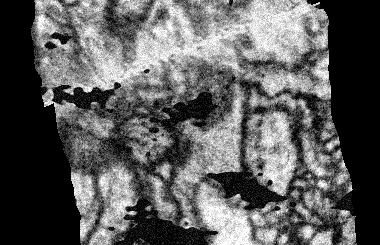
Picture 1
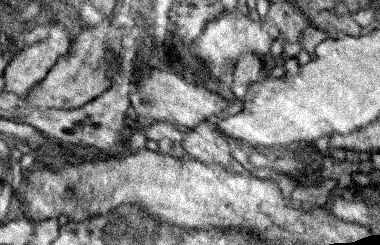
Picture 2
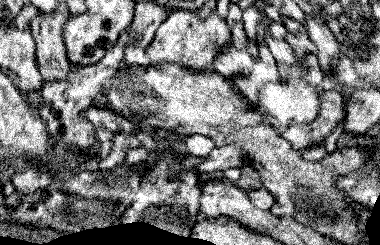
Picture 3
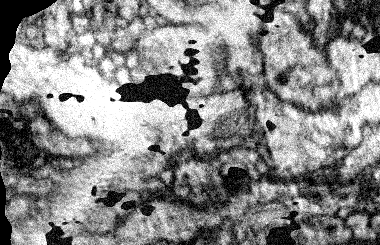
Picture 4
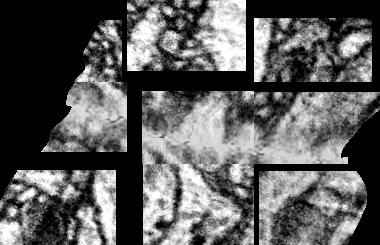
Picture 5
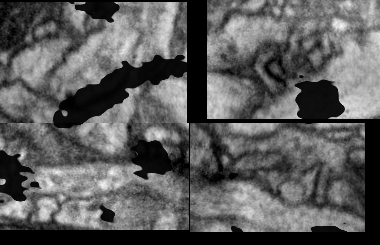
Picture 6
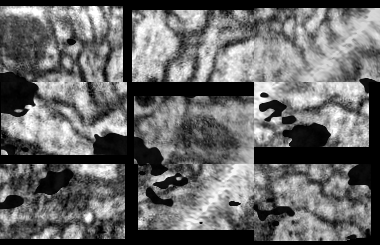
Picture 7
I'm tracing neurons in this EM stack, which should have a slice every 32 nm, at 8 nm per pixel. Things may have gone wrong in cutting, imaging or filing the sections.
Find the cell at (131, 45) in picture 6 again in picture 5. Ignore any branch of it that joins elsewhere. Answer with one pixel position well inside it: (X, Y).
(150, 188)

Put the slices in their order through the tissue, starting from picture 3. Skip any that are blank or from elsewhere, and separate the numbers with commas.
3, 7, 1, 4, 6, 5, 2

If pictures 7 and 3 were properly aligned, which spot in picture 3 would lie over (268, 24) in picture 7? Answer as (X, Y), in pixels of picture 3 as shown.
(205, 0)

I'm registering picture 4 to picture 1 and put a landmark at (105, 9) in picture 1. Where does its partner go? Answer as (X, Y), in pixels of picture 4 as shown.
(338, 189)

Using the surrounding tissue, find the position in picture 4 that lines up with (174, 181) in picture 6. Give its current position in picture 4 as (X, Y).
(235, 200)

